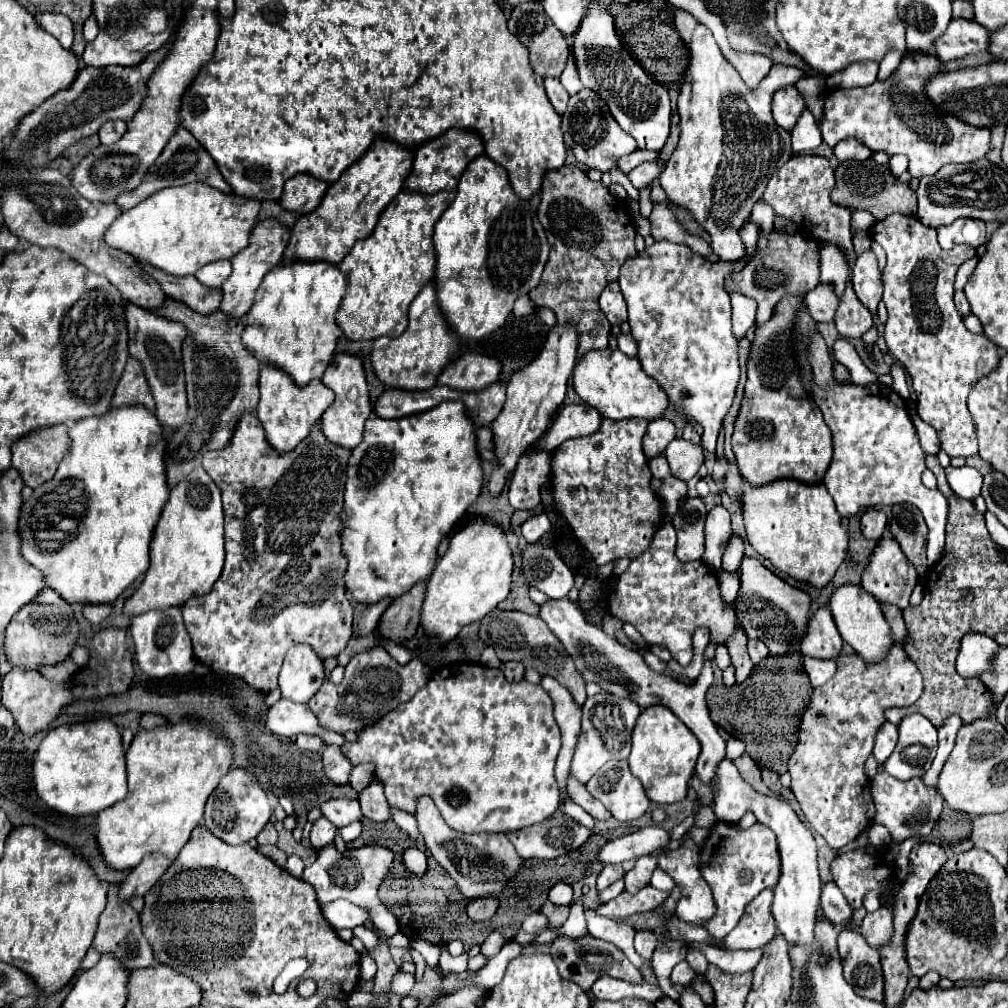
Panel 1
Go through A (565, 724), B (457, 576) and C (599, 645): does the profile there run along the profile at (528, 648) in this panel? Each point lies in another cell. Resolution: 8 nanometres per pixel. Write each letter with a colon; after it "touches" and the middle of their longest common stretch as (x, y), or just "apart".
A: touches (565, 688)
B: touches (487, 614)
C: touches (563, 648)

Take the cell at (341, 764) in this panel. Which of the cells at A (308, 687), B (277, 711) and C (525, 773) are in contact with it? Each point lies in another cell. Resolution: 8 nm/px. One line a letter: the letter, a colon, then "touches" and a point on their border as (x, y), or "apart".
A: apart
B: touches (333, 744)
C: touches (346, 757)

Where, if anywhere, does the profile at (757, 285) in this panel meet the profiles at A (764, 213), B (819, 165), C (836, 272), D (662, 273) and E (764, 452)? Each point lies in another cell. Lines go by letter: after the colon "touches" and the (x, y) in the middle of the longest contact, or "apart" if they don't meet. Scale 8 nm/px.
A: touches (768, 234)
B: touches (808, 235)
C: touches (819, 261)
D: touches (723, 285)
E: touches (775, 307)

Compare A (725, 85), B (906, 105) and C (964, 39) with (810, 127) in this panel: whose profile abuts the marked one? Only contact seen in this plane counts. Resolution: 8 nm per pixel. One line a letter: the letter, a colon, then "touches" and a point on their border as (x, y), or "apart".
A: touches (791, 144)
B: touches (819, 130)
C: apart

